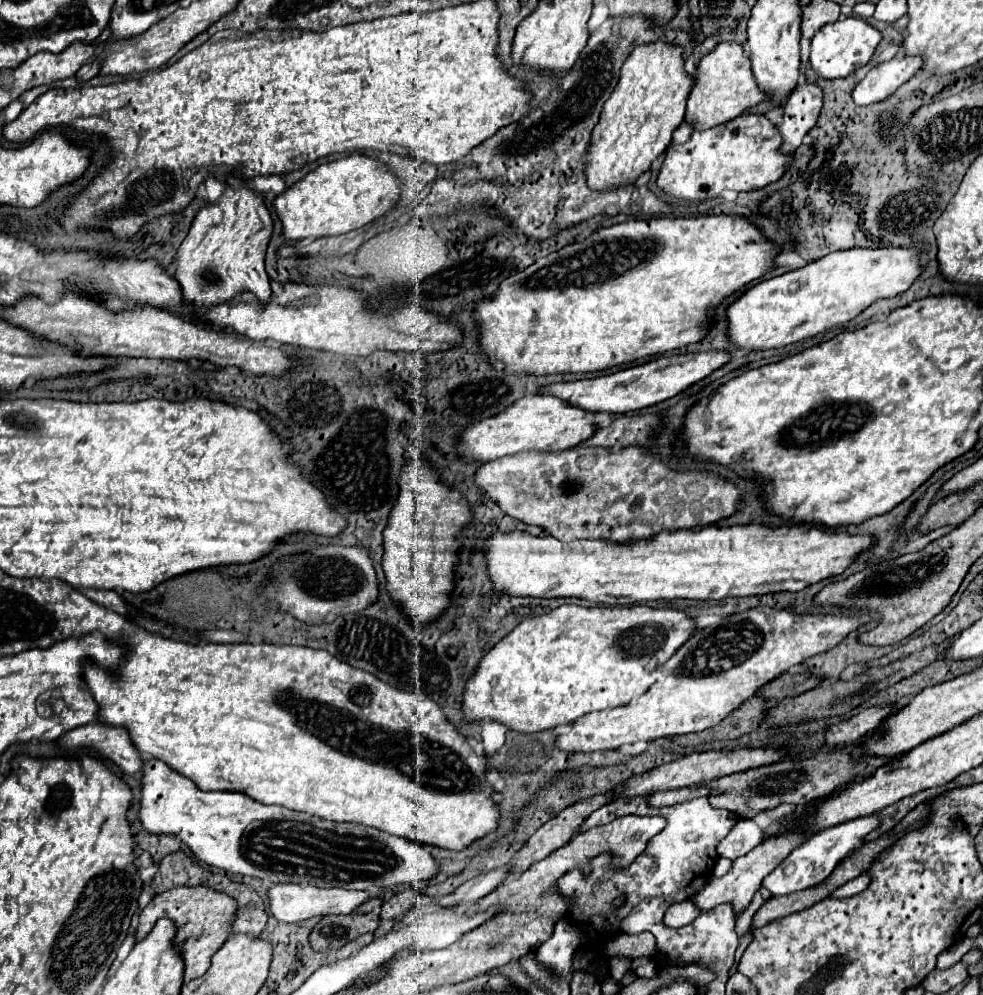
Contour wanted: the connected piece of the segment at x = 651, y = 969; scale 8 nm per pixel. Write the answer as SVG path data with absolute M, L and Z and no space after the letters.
M635 958L633 960L633 970L641 978L653 978L657 976L657 966L651 958Z

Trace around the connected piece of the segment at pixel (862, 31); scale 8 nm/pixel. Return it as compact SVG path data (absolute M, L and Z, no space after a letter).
M849 16L845 20L839 20L839 22L833 22L833 24L825 24L811 40L811 66L813 70L821 76L821 78L845 78L849 76L851 72L855 72L857 68L863 68L877 44L881 40L881 34L879 30L875 30L873 26L869 26L865 20L857 18L857 16Z

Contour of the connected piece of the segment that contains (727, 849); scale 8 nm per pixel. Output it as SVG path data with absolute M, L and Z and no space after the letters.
M739 820L733 832L729 832L723 844L719 844L719 856L735 860L737 856L743 856L749 850L753 850L761 840L763 840L763 830L753 820Z

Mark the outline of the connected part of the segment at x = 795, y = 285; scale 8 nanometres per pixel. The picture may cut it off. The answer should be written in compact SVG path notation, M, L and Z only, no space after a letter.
M849 248L831 252L819 260L805 264L803 268L763 280L743 292L735 302L731 302L725 310L727 340L741 350L767 350L811 338L827 328L853 320L877 298L891 298L905 292L909 284L913 284L913 280L919 276L919 272L919 252L911 252L911 248Z

